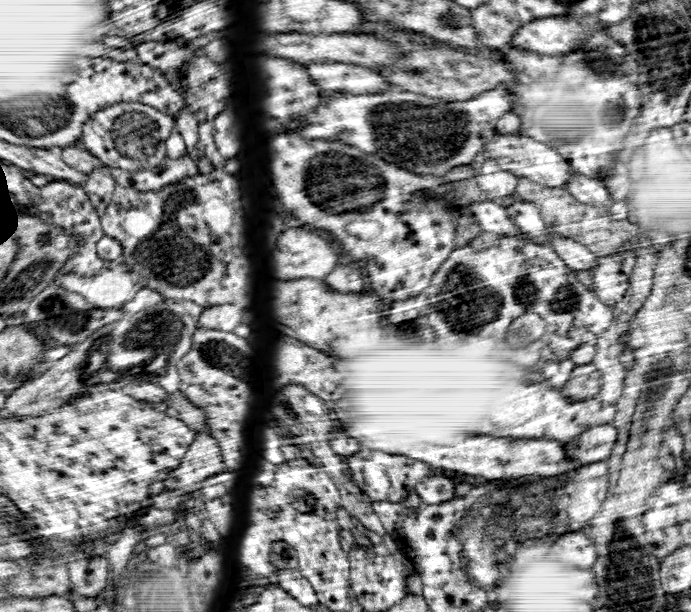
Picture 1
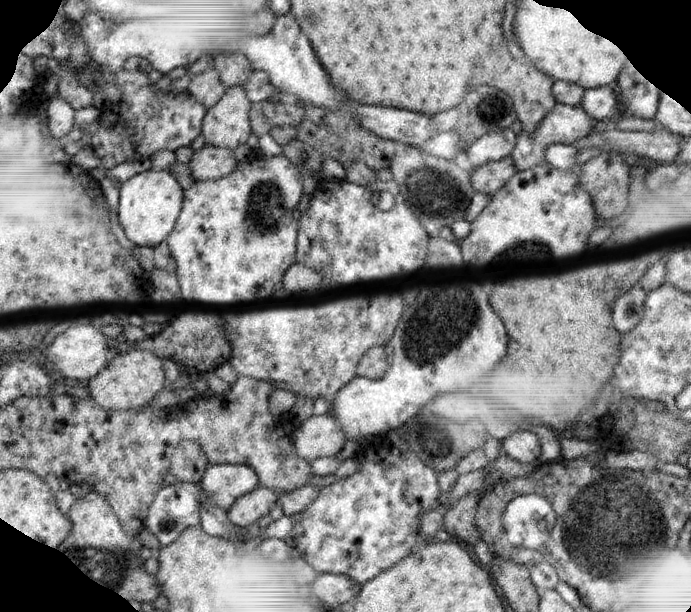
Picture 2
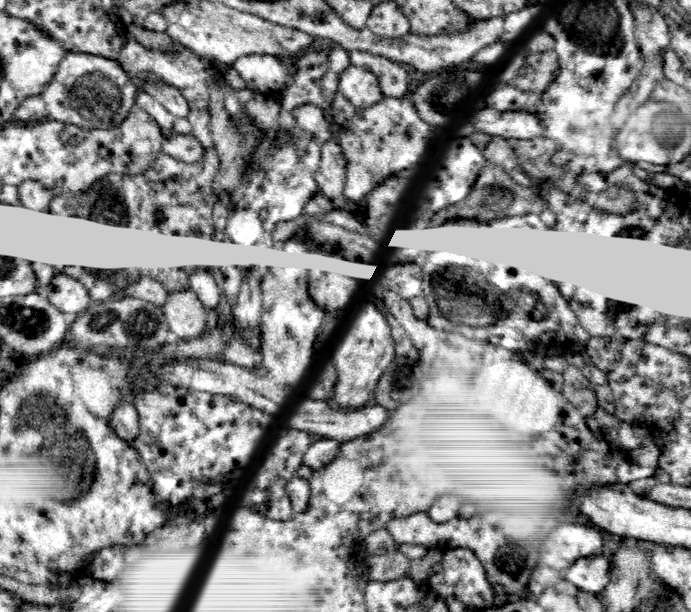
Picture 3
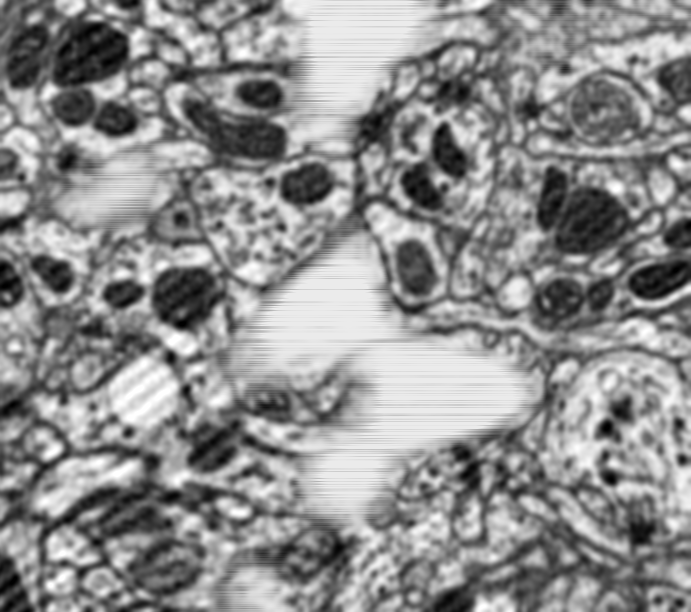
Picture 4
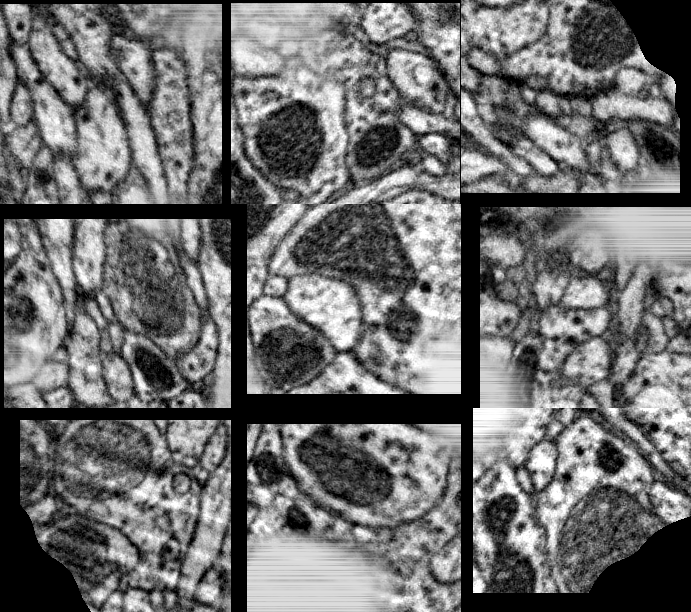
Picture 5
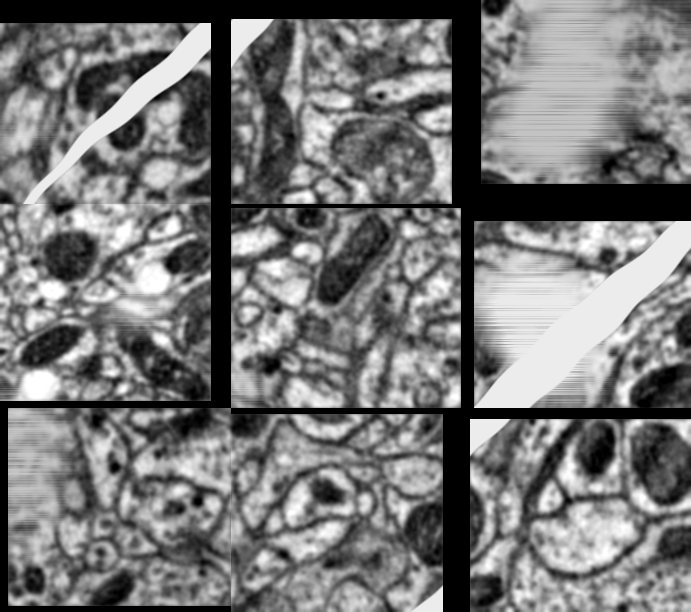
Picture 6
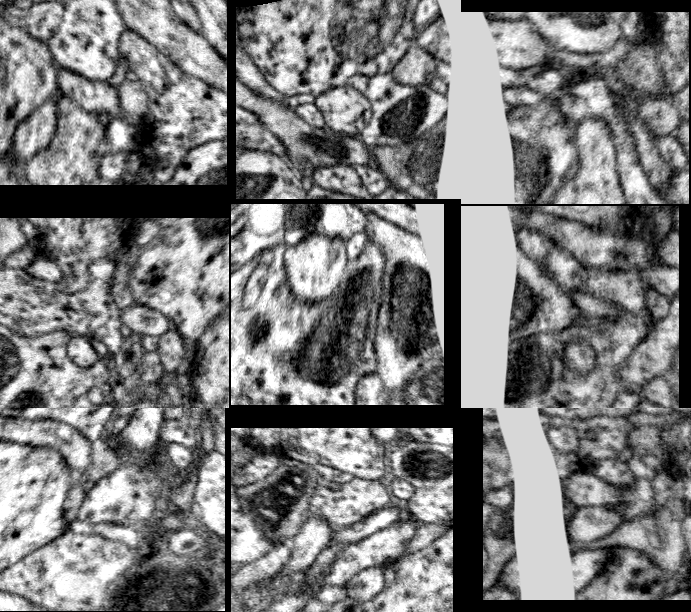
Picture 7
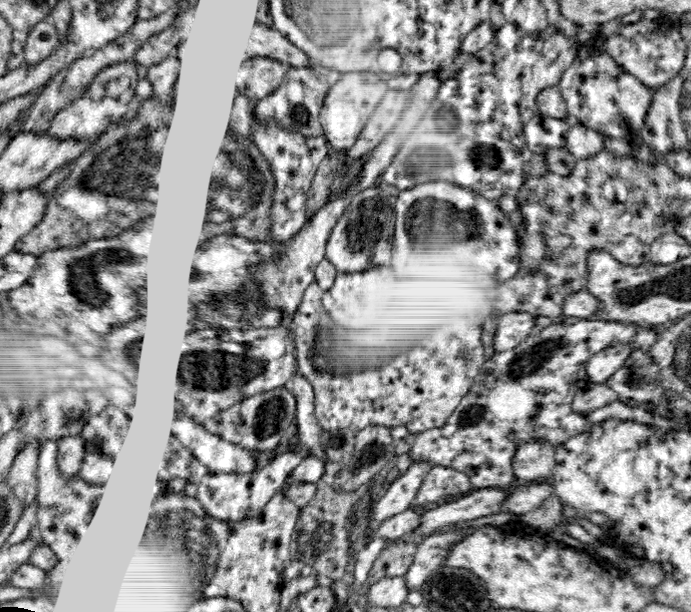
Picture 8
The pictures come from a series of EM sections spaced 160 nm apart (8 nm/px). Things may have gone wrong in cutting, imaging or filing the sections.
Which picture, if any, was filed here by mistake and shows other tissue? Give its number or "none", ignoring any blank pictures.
2

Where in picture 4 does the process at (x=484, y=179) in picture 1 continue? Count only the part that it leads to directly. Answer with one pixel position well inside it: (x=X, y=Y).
(x=167, y=182)

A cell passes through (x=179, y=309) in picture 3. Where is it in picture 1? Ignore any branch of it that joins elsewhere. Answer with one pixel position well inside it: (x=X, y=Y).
(x=224, y=318)

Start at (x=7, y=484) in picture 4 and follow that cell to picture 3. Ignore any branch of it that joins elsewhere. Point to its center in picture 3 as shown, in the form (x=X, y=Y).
(x=678, y=497)

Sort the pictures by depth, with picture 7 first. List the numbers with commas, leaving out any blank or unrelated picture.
7, 5, 8, 6, 1, 4, 3

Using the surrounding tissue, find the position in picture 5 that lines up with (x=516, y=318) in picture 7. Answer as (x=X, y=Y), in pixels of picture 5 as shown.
(x=240, y=181)

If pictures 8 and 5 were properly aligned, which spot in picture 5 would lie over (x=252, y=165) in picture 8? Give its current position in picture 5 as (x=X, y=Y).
(x=155, y=321)

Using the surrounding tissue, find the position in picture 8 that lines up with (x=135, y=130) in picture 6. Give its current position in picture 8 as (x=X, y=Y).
(x=111, y=297)

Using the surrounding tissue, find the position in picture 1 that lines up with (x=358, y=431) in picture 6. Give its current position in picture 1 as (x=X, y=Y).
(x=534, y=51)

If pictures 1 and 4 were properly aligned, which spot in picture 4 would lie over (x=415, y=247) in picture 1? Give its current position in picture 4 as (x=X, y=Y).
(x=250, y=240)

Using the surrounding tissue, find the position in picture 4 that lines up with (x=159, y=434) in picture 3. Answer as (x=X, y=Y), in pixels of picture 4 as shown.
(x=540, y=387)

